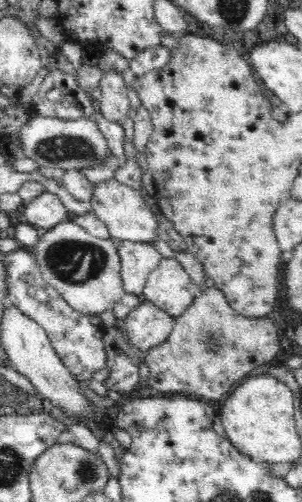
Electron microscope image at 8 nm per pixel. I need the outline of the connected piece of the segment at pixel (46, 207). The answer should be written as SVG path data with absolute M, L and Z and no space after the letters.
M48 191L37 195L37 198L34 198L31 202L24 203L21 211L28 224L42 231L49 230L57 222L65 222L71 217L63 202L61 202L61 198Z

